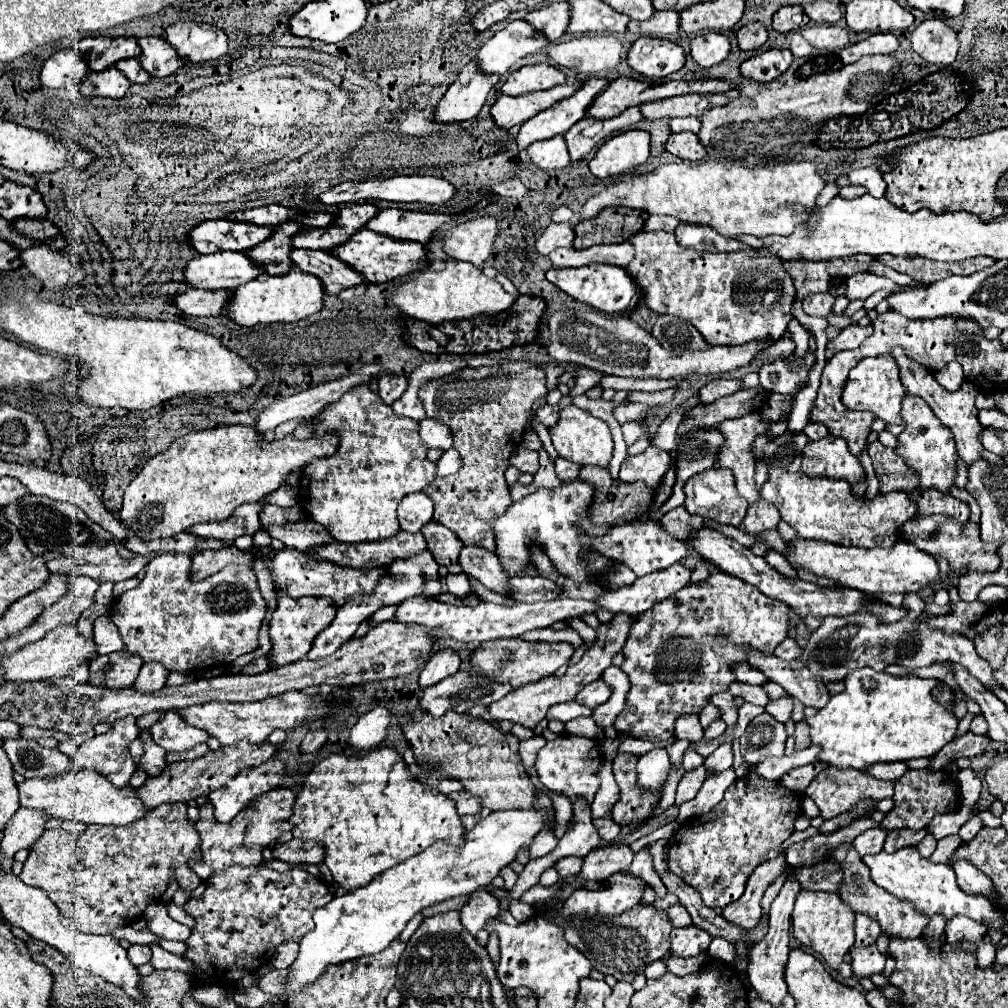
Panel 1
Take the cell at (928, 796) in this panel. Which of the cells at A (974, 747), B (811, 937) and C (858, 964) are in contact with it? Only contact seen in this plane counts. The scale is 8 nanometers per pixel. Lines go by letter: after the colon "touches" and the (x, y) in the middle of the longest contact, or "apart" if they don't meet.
A: touches (937, 768)
B: apart
C: apart

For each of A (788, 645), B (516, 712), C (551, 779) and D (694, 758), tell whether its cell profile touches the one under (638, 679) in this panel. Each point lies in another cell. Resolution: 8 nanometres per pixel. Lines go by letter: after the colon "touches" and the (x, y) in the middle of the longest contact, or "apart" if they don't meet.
A: touches (779, 643)
B: touches (627, 634)
C: apart
D: apart

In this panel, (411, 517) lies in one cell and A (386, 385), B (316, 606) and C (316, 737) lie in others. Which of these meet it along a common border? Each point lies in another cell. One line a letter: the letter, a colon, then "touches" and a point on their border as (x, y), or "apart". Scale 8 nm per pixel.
A: apart
B: apart
C: apart

